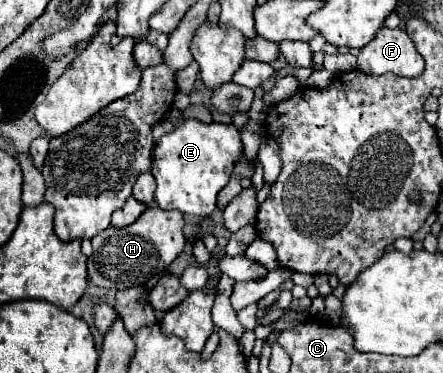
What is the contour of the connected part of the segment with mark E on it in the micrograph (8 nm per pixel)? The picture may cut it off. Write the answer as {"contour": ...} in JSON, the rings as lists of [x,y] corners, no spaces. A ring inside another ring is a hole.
{"contour":[[[187,118],[175,130],[163,136],[153,152],[153,176],[157,180],[155,204],[163,210],[179,210],[193,216],[209,216],[215,210],[217,192],[229,182],[229,176],[243,156],[243,142],[233,124],[201,124]]]}

